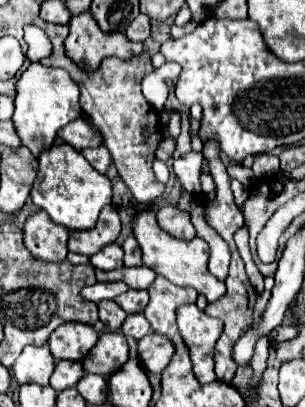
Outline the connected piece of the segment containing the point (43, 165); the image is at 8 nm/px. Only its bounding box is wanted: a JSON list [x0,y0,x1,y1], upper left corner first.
[30,144,112,230]

